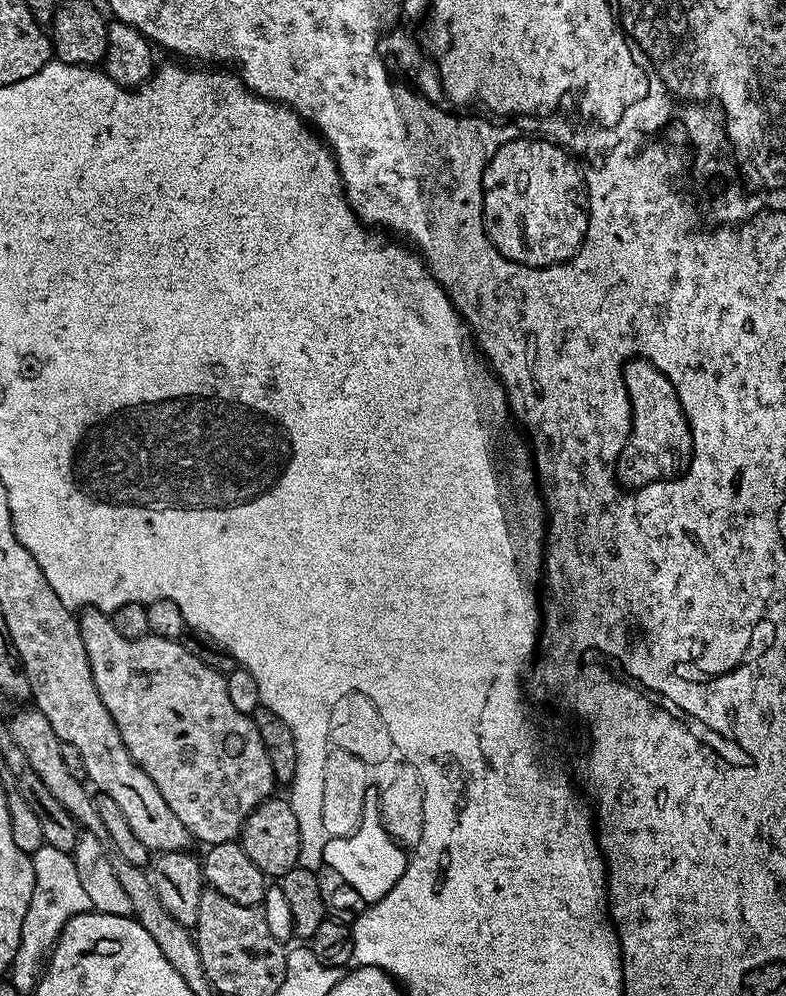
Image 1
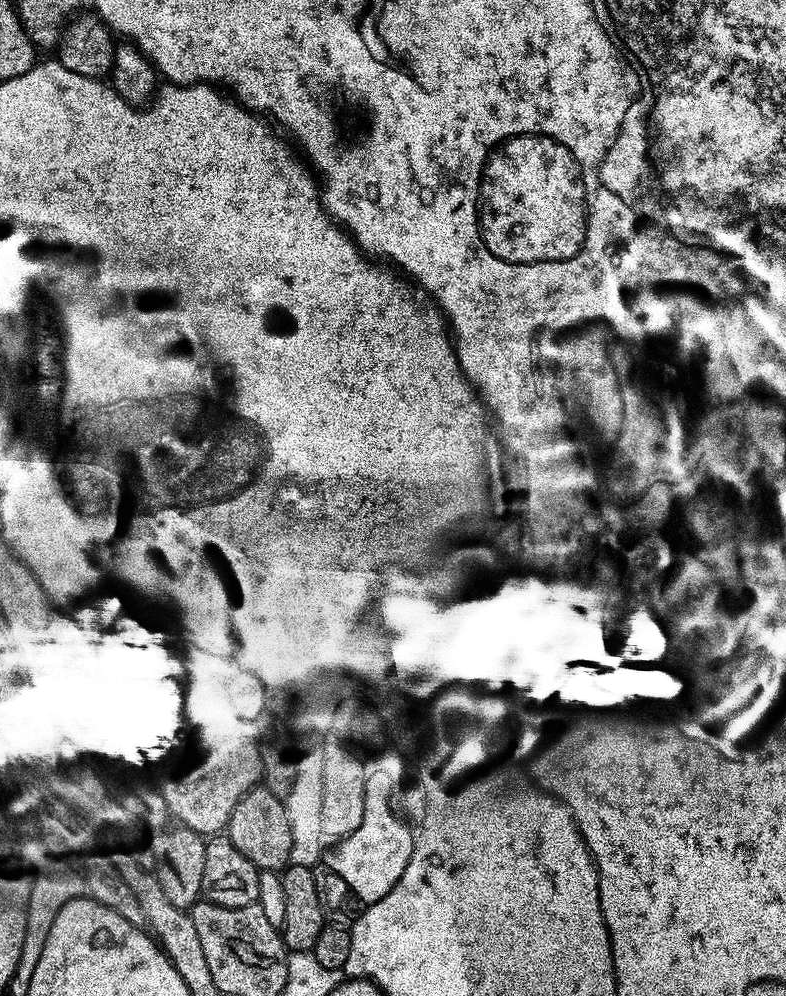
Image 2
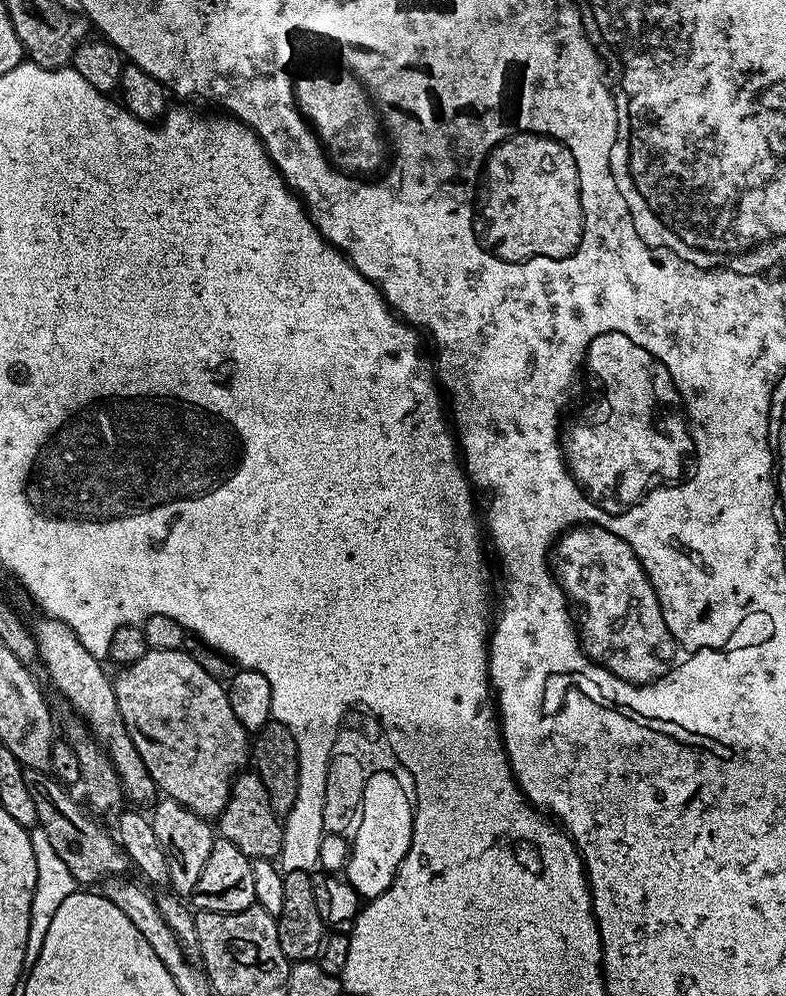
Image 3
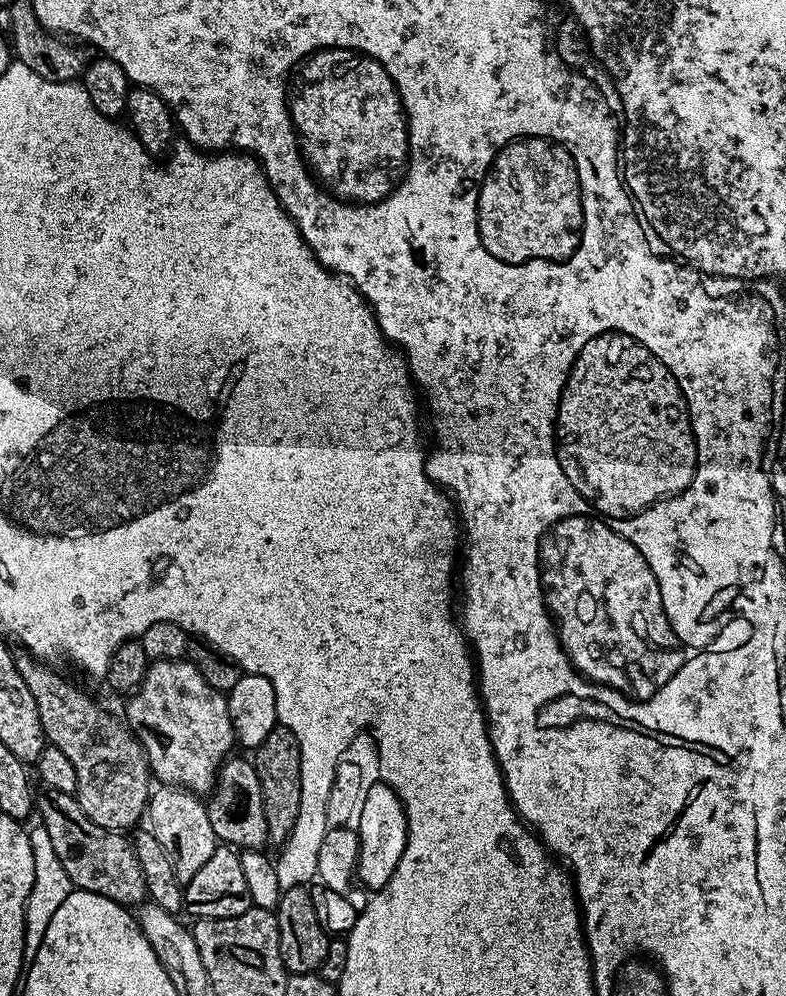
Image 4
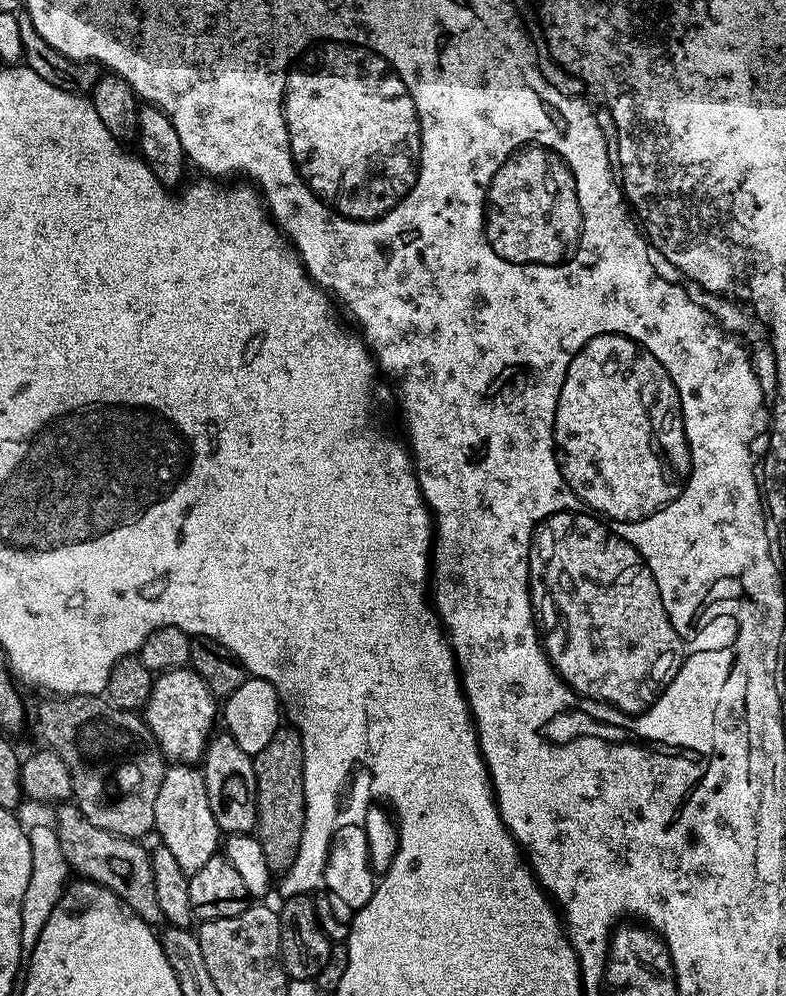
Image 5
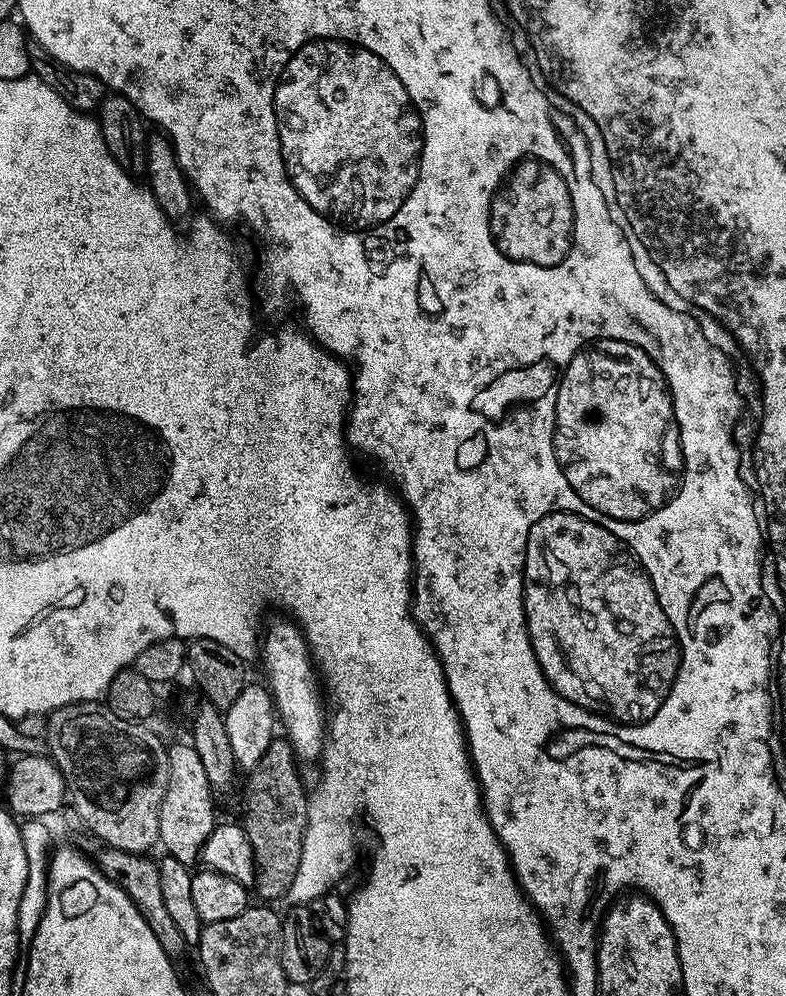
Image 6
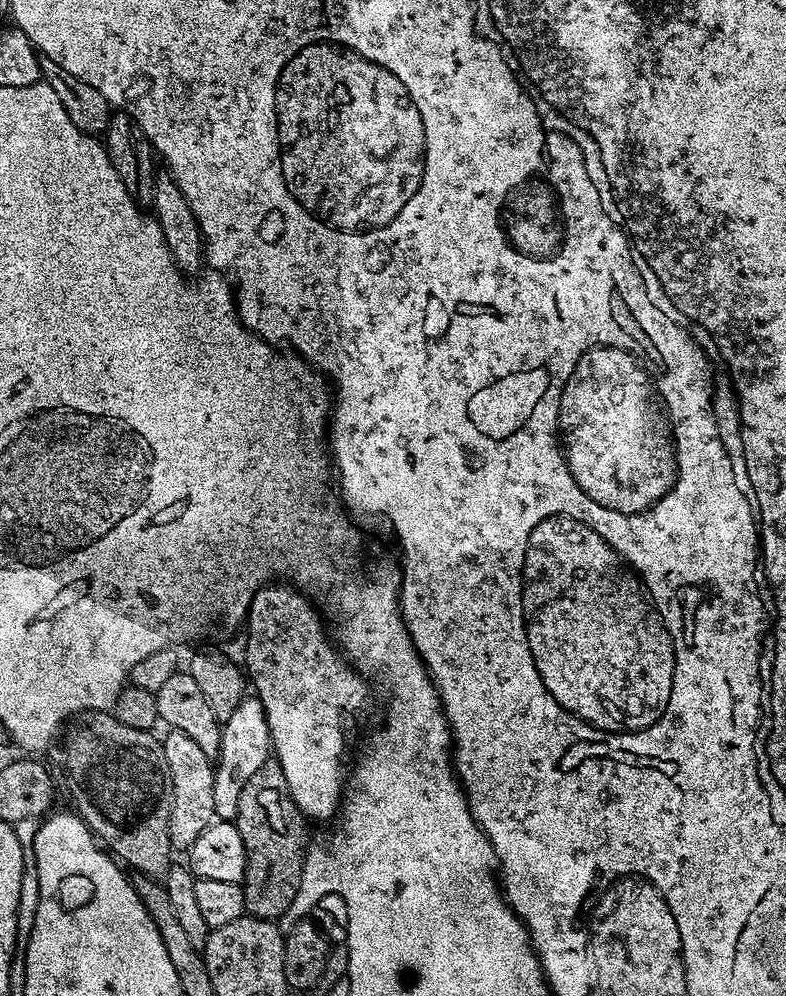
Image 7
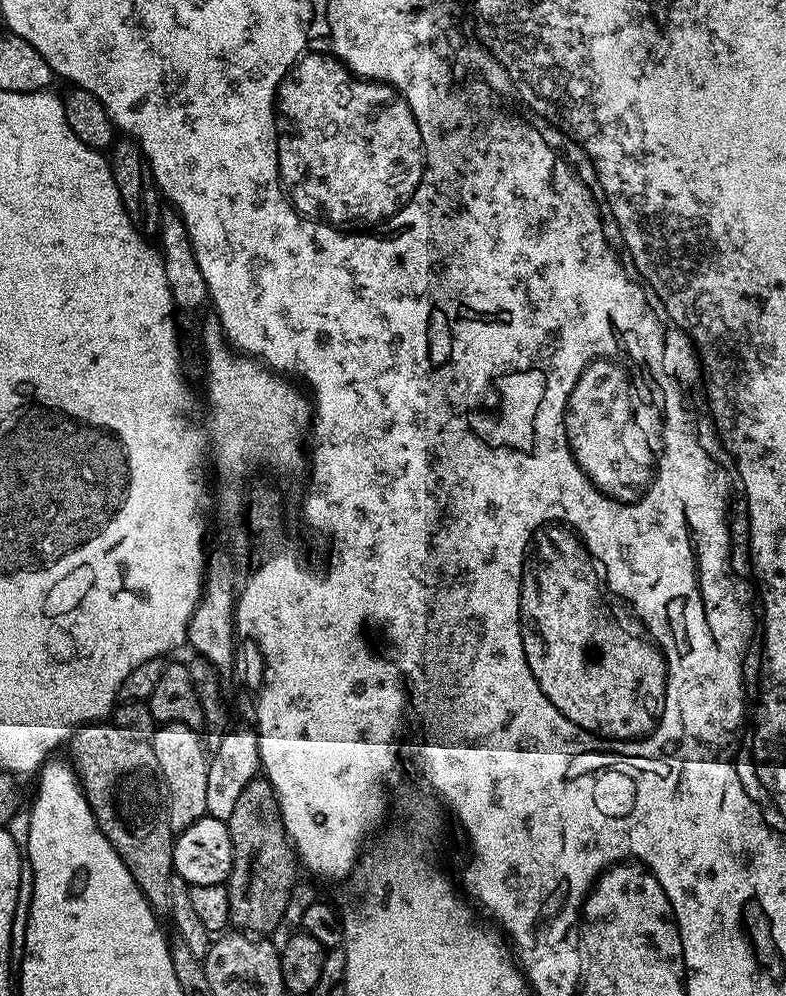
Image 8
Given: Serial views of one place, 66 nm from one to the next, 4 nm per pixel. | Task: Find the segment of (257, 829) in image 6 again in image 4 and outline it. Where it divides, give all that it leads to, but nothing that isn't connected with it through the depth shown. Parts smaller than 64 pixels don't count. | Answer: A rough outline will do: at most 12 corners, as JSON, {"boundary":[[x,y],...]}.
{"boundary":[[277,726],[254,750],[268,839],[283,845],[302,802],[298,738]]}

